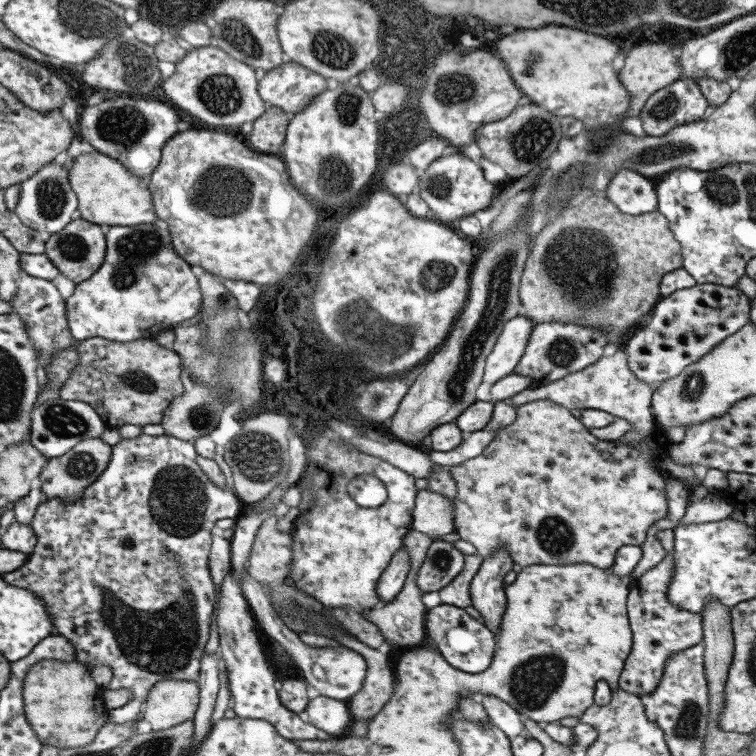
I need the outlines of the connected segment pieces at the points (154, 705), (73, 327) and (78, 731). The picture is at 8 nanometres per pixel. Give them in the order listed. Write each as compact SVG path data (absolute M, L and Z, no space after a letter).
M166 677L157 680L145 698L144 704L141 706L143 720L149 722L152 731L160 731L183 721L192 720L194 710L198 705L199 688L196 681L175 680L174 678Z
M154 223L110 226L104 240L103 262L87 280L77 283L73 293L64 300L65 318L73 339L101 337L119 342L154 339L162 330L171 331L182 320L197 314L202 303L198 279L191 273L191 266L176 255L168 230L158 228Z
M45 659L33 664L23 679L23 714L42 745L79 748L92 740L104 723L107 708L90 671L77 661Z

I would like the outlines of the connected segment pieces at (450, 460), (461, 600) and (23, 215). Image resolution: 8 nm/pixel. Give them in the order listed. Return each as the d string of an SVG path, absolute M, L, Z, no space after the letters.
M489 428L477 430L471 432L469 437L462 441L456 448L447 452L432 451L428 458L431 463L440 465L442 468L449 468L451 466L457 466L470 459L475 459L483 452L483 448L487 447L487 444L497 436L497 431L491 431Z
M465 556L465 562L461 570L453 577L451 582L440 588L436 593L439 595L439 600L443 604L450 604L454 607L465 608L470 606L471 599L469 598L469 585L473 575L480 567L482 558L477 556Z
M51 161L18 185L19 194L13 212L25 226L46 236L63 230L76 216L77 197L71 190L68 171L61 165L53 164Z

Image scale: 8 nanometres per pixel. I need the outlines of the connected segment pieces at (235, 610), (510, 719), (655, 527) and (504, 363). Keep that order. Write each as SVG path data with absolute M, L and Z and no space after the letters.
M274 507L252 515L240 515L235 519L233 535L230 538L230 571L223 577L216 598L215 628L218 632L218 654L222 656L228 678L227 690L231 696L231 708L241 718L266 720L273 725L280 737L292 740L327 740L332 737L311 723L303 722L298 715L287 710L278 698L275 670L268 659L267 638L256 625L248 602L242 593L240 578L247 568L249 549L253 545L261 523L272 516Z
M474 695L491 721L499 730L502 730L507 737L525 734L523 721L519 719L520 714L511 708L506 702L493 698L493 696Z
M662 518L661 520L655 521L646 530L645 540L640 545L641 557L639 557L637 564L629 574L634 580L661 562L664 556L664 550L658 539L655 538L655 533L659 532L659 530L671 529L675 524L672 520Z
M522 314L508 320L501 329L494 345L484 360L483 384L493 384L497 379L513 373L519 357L523 354L528 334L535 323Z

